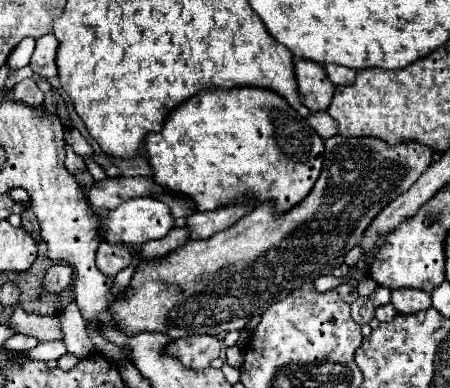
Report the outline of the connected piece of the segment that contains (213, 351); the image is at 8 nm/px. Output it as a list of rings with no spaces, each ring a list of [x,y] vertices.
[[[195,335],[195,337],[183,337],[177,341],[171,341],[167,345],[167,353],[175,359],[179,359],[187,369],[193,371],[205,371],[213,359],[221,353],[221,341],[211,335]]]

